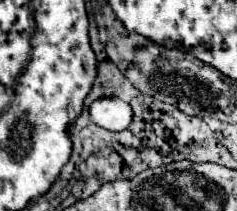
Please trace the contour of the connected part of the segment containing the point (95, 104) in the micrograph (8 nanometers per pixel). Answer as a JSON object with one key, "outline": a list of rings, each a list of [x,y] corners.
{"outline":[[[102,97],[92,101],[90,119],[110,131],[124,131],[132,121],[132,109],[118,97]]]}

